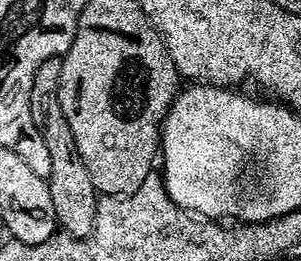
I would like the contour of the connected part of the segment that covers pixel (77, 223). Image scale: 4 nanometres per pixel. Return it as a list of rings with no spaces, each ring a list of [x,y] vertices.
[[[51,57],[38,66],[30,88],[30,116],[46,140],[46,149],[50,152],[50,176],[46,180],[50,188],[50,200],[54,200],[54,216],[57,227],[71,238],[84,238],[96,223],[96,203],[98,195],[82,156],[74,144],[74,135],[70,133],[70,124],[62,116],[62,104],[58,104],[58,82],[61,80],[61,57]]]

